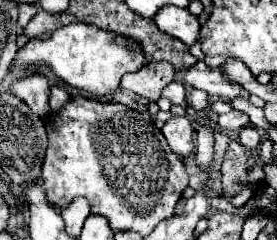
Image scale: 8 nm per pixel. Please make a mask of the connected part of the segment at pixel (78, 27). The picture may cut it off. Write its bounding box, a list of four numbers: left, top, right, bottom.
[17,22,145,98]

